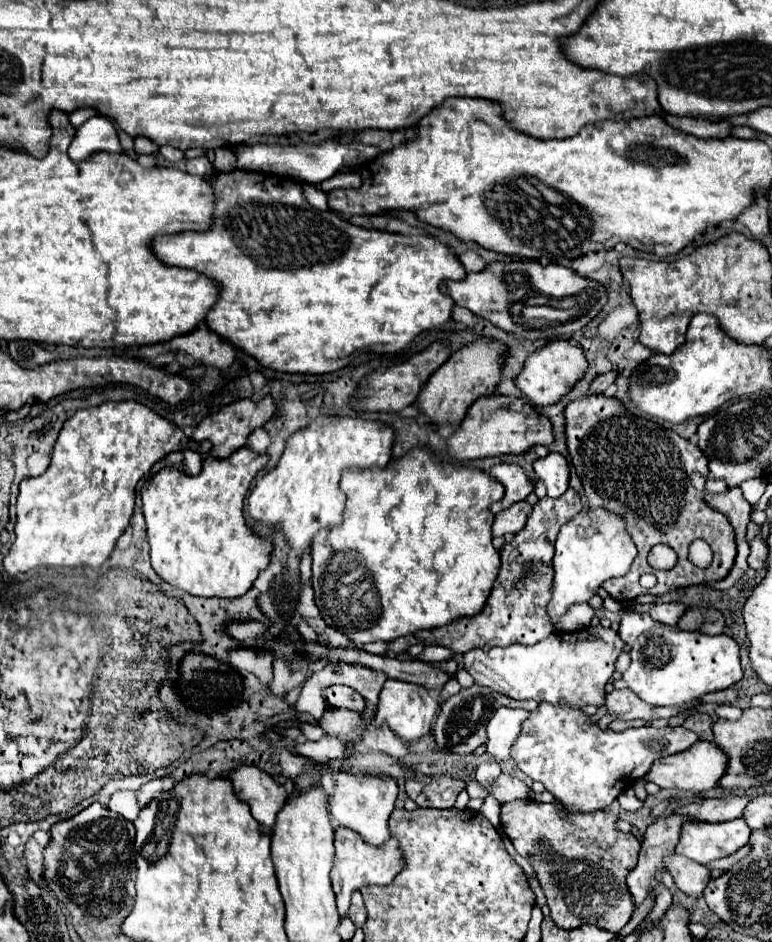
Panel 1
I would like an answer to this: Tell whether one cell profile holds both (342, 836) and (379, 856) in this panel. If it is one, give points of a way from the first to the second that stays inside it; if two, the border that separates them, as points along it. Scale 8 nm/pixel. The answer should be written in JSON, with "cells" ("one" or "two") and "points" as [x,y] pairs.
{"cells":"one","points":[[357,839],[368,853]]}

